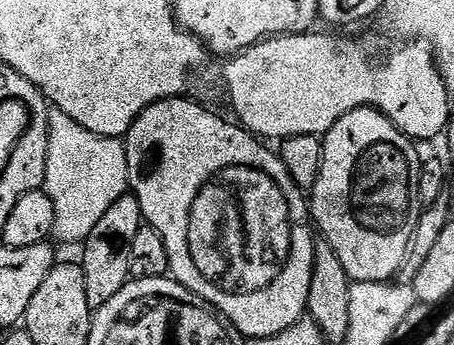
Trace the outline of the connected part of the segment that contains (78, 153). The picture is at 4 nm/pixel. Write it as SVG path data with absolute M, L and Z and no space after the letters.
M53 108L49 114L49 153L43 188L55 202L56 239L69 244L76 240L83 242L95 230L95 222L111 210L111 202L130 191L124 143L117 138L91 134L75 118L67 118L63 110Z

